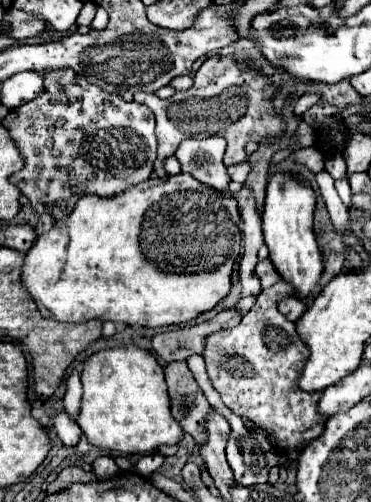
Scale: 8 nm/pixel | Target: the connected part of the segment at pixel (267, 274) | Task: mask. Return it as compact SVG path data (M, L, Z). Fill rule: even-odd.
M267 258L267 260L261 260L261 262L257 264L255 272L257 272L257 276L259 276L263 288L269 288L269 286L273 286L275 282L281 280L281 276L277 274L277 270L275 270L275 266L271 264L269 258Z

